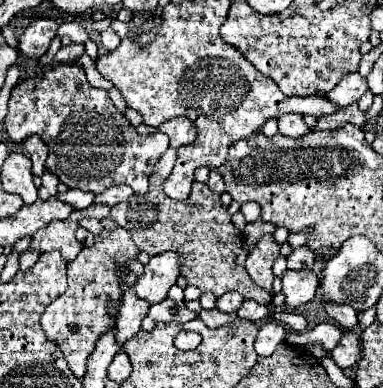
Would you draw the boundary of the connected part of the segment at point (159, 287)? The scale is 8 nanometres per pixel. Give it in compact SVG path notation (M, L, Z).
M161 253L157 257L151 257L145 265L143 275L137 277L135 293L139 299L145 299L149 303L159 303L167 297L167 291L171 285L175 285L179 277L179 257L177 253Z

